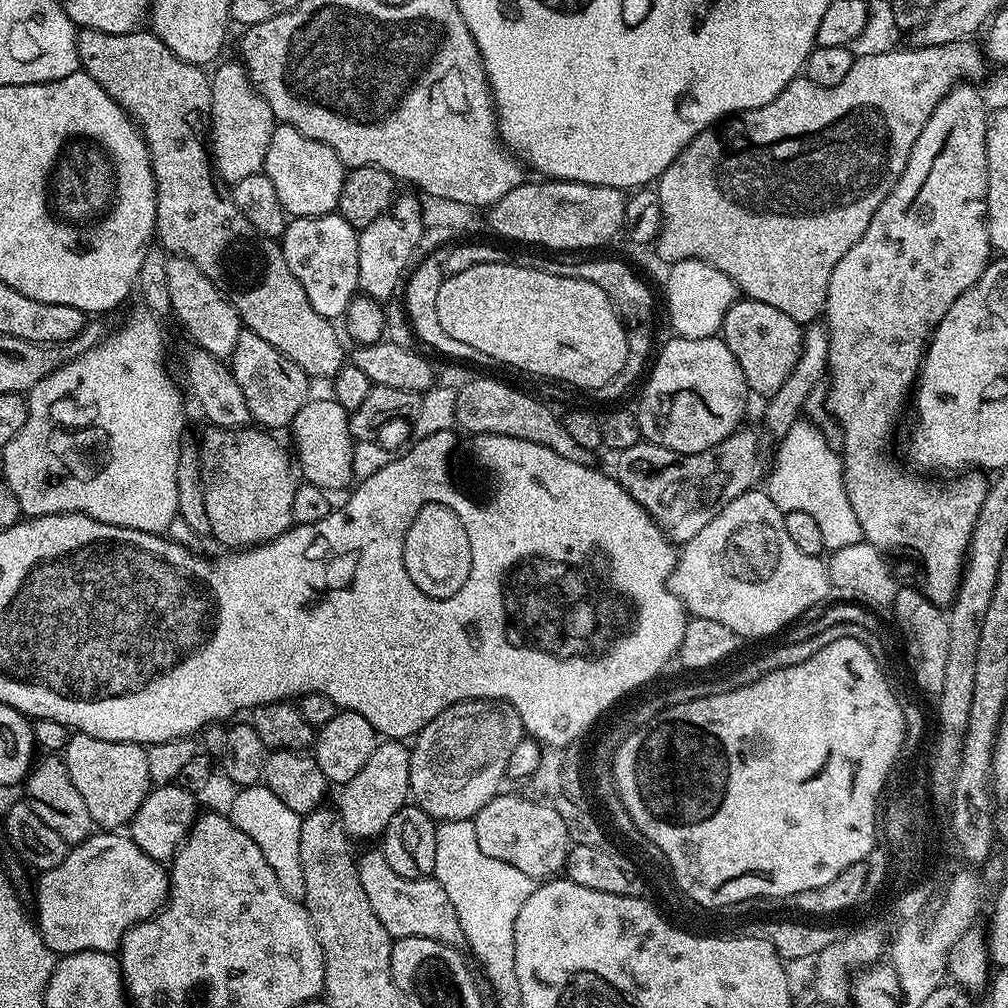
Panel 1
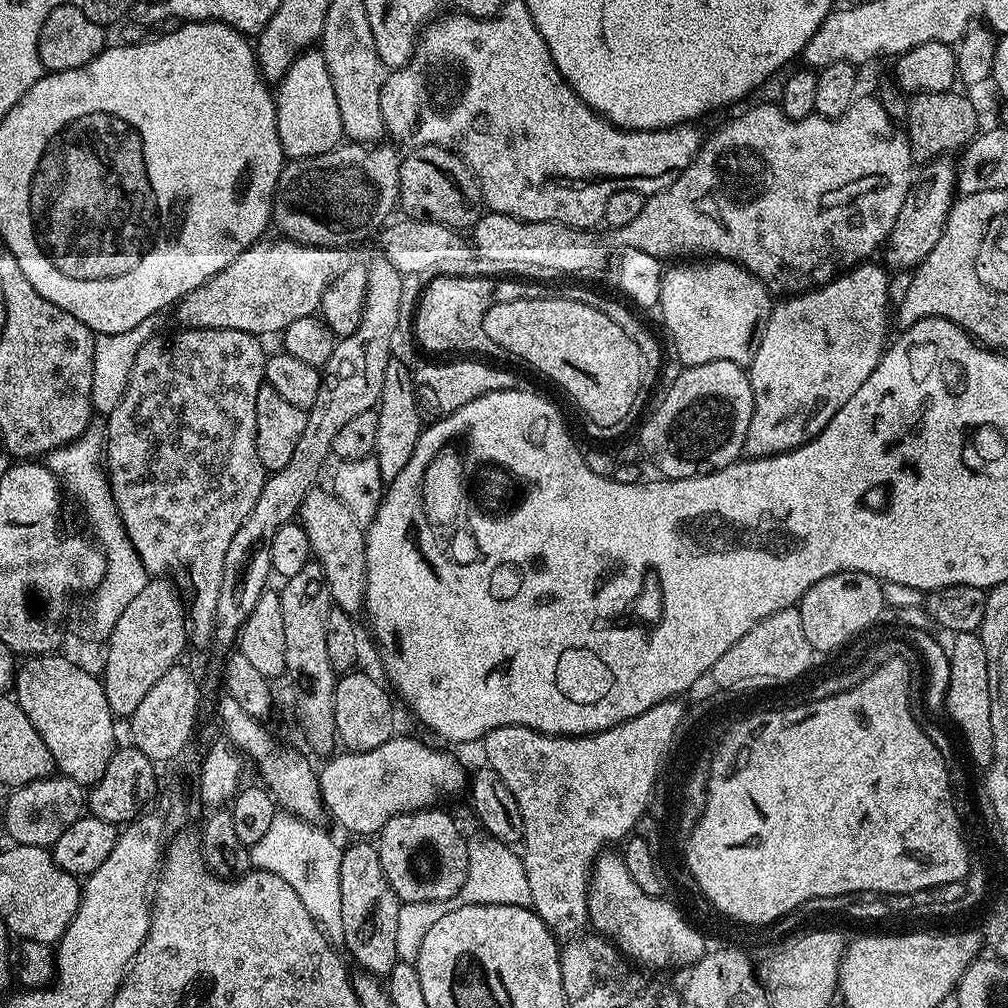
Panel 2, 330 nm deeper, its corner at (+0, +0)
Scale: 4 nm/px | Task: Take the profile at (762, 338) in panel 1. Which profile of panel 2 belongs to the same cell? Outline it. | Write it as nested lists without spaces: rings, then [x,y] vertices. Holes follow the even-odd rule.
[[[732,260],[676,262],[665,271],[658,313],[664,319],[676,356],[684,368],[706,362],[734,362],[751,366],[774,307],[768,288],[754,274]]]

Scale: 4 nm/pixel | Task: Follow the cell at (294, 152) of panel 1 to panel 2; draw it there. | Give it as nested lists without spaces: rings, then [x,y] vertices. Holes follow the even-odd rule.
[[[320,51],[301,52],[290,70],[286,70],[286,74],[278,81],[274,95],[278,138],[282,142],[285,157],[305,160],[311,156],[326,154],[345,139],[338,98],[334,98],[334,86],[330,82],[324,55]]]

